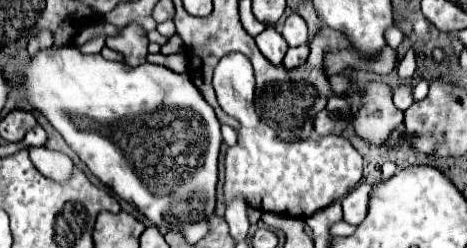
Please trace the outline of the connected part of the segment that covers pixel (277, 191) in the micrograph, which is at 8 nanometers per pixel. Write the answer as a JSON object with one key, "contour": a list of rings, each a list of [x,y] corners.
{"contour":[[[231,52],[223,56],[213,74],[213,86],[221,108],[235,116],[241,124],[237,144],[225,152],[225,184],[223,204],[241,198],[247,206],[287,214],[293,218],[309,218],[317,210],[345,198],[361,180],[361,154],[343,136],[315,136],[299,142],[283,142],[271,126],[263,124],[255,112],[255,76],[247,56]]]}

